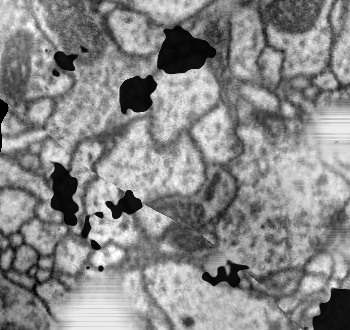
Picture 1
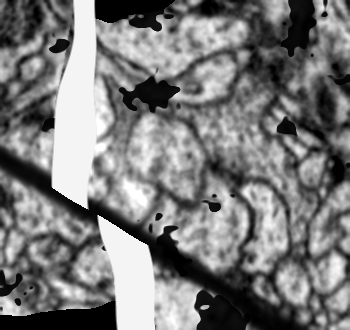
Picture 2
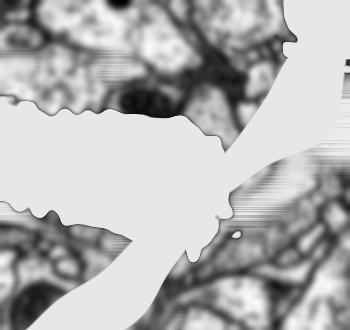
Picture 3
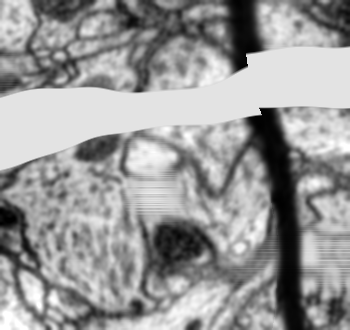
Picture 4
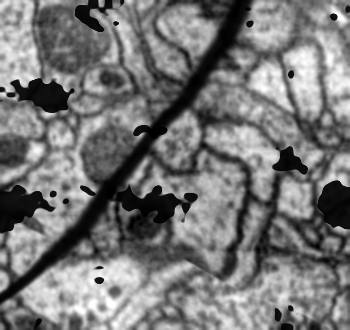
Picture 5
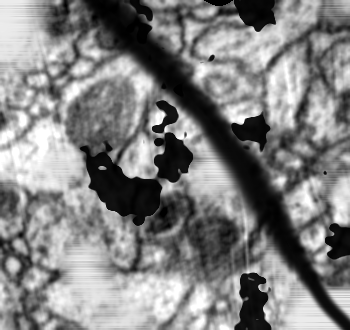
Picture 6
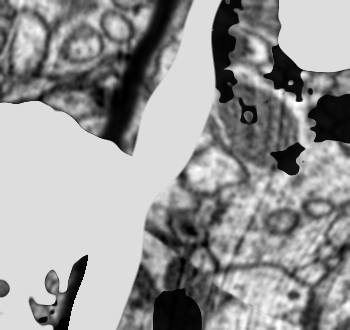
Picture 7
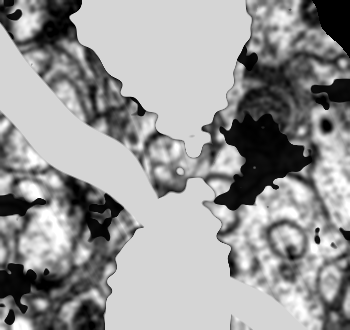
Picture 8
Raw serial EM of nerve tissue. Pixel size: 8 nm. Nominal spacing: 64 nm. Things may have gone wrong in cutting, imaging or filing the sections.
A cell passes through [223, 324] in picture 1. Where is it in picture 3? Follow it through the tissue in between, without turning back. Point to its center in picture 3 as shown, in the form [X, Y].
[99, 17]

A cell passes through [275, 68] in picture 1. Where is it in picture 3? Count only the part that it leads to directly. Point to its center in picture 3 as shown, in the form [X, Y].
[69, 266]

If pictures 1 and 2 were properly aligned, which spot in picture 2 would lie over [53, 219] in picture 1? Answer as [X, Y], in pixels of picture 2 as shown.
[312, 251]

